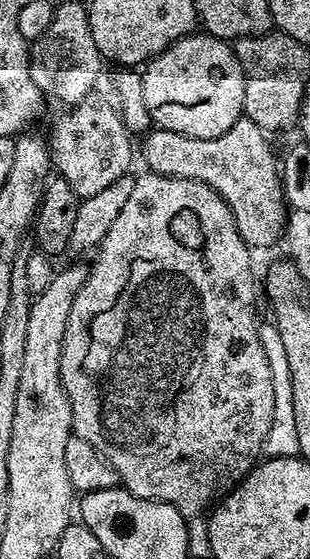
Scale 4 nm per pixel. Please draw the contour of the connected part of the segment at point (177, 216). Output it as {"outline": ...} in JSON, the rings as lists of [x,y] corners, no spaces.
{"outline":[[[145,171],[141,178],[138,176],[134,180],[131,196],[127,198],[127,203],[123,203],[123,211],[115,215],[115,223],[111,223],[111,231],[107,231],[101,240],[95,256],[93,266],[88,266],[79,295],[75,295],[75,303],[71,303],[71,315],[63,335],[61,386],[63,391],[67,391],[67,399],[71,403],[73,433],[91,443],[101,458],[115,467],[118,482],[131,495],[167,503],[187,519],[204,514],[237,488],[237,484],[258,464],[275,415],[275,385],[267,355],[263,351],[259,321],[256,321],[259,285],[250,282],[255,274],[255,269],[249,266],[251,250],[239,235],[227,203],[215,190],[207,187],[207,183]]]}

